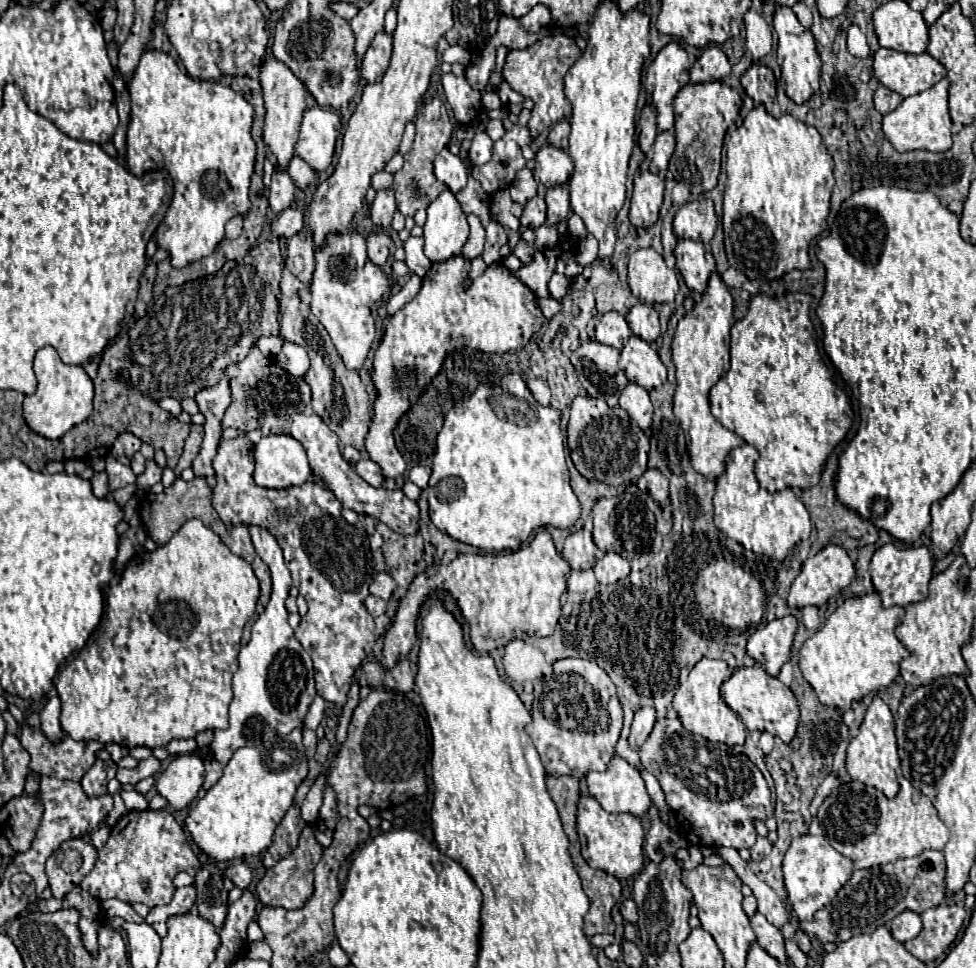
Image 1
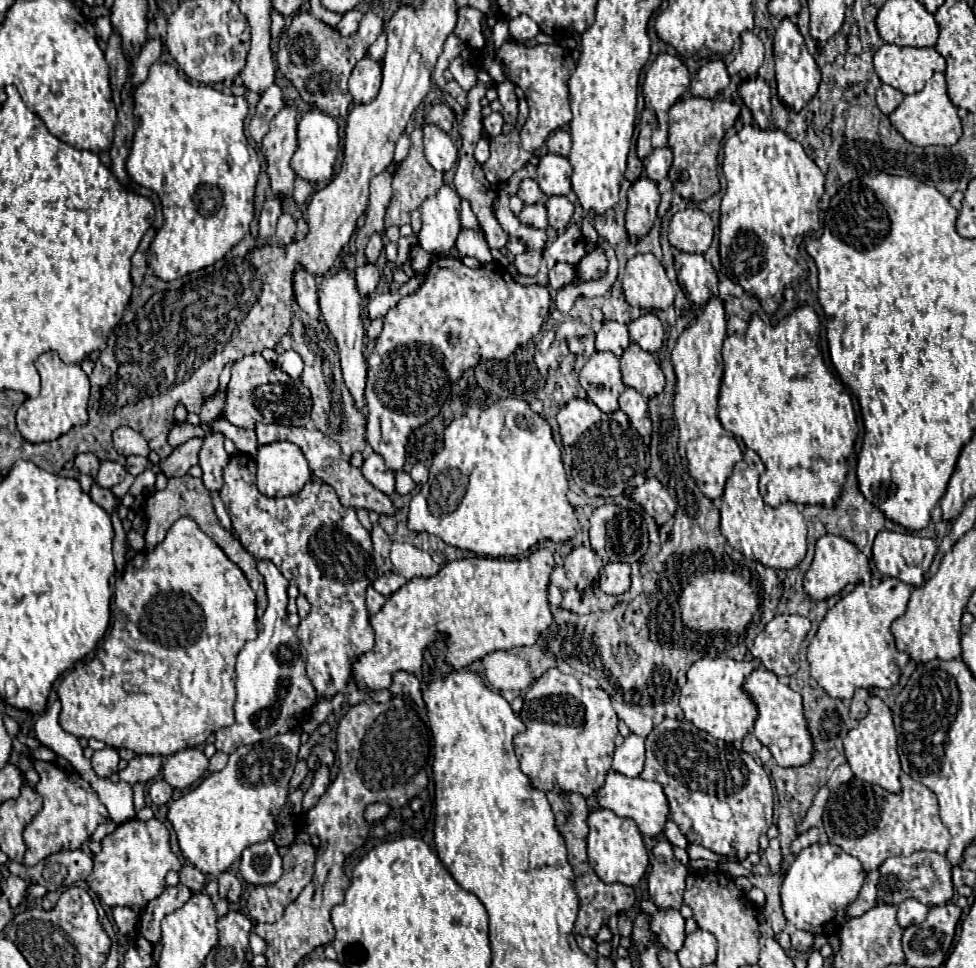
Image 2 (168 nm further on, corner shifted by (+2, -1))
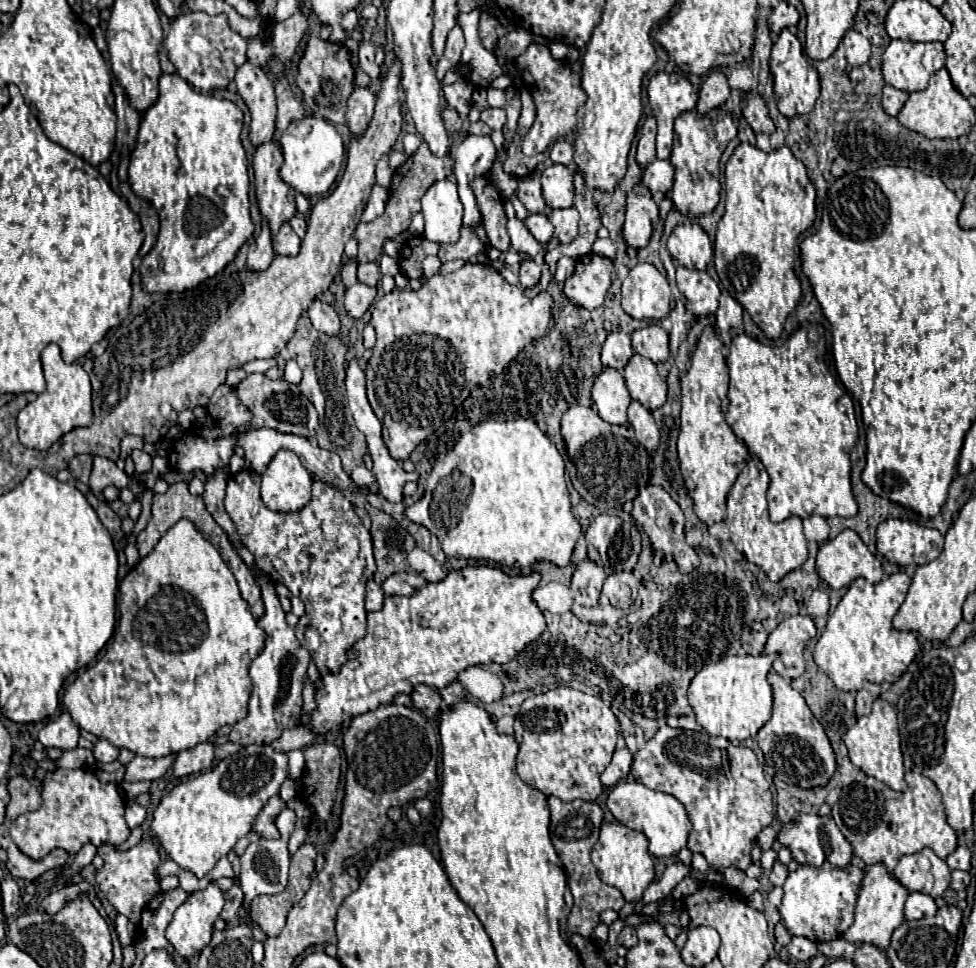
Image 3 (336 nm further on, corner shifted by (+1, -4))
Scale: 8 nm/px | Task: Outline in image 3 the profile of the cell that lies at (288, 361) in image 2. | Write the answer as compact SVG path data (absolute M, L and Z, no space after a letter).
M289 360L289 362L287 362L283 378L285 378L287 382L291 382L291 384L299 384L299 382L301 382L301 368L297 366L295 360Z

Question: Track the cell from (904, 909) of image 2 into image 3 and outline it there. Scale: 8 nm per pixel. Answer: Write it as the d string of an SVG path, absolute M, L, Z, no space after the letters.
M911 892L905 902L905 918L907 920L919 920L925 916L935 916L937 904L929 894L923 892Z

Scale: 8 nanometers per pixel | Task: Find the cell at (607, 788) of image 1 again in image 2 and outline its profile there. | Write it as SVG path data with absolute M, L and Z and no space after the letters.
M610 771L606 775L604 785L596 791L596 799L600 807L614 811L618 817L634 819L638 829L648 837L660 835L664 829L664 821L668 819L668 801L662 787L654 781L644 781L640 777L624 777L622 773Z

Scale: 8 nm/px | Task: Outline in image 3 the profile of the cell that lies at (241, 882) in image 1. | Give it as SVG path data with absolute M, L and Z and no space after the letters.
M235 882L233 888L225 894L225 906L223 906L223 910L221 910L221 918L223 918L225 922L233 922L233 920L237 918L237 914L239 914L241 902L243 902L243 892L241 892L239 884Z

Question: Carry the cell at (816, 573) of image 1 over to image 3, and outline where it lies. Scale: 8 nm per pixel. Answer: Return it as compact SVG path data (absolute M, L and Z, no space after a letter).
M843 530L833 540L827 540L825 544L821 544L819 554L817 554L817 572L831 588L837 590L837 588L851 584L855 578L861 578L861 576L871 584L879 582L883 578L883 564L873 552L869 552L869 548L863 544L857 532Z

